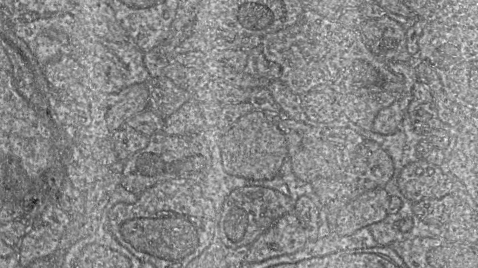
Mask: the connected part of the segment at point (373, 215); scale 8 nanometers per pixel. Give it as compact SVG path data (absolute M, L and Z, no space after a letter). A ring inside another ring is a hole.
M384 188L363 193L340 210L333 231L348 236L382 221L388 215L389 198Z

